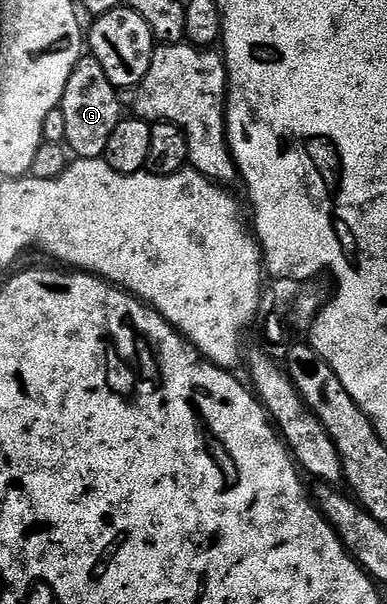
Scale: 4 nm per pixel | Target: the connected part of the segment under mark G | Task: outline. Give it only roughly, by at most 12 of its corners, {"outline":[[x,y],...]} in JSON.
{"outline":[[81,58],[60,99],[67,151],[98,160],[122,119],[117,89]]}

